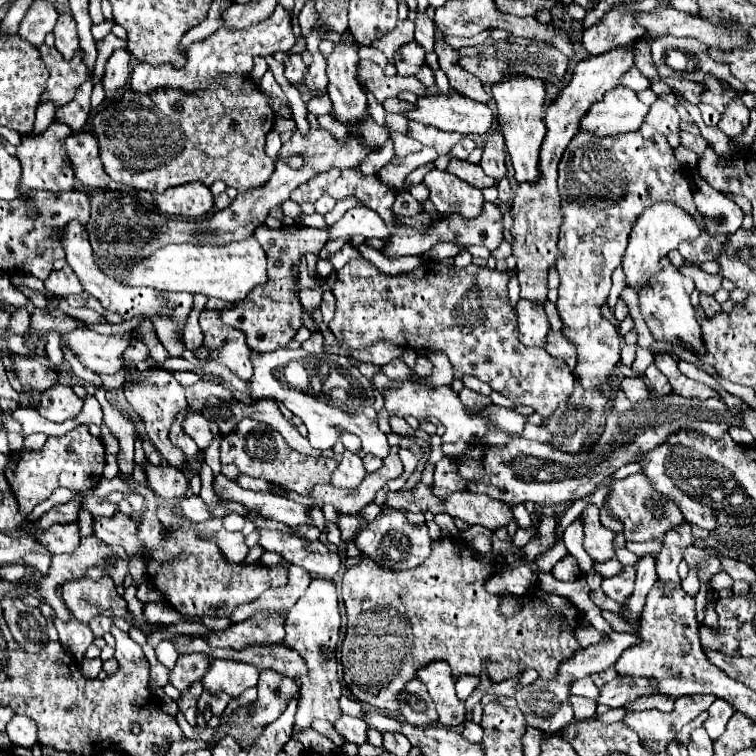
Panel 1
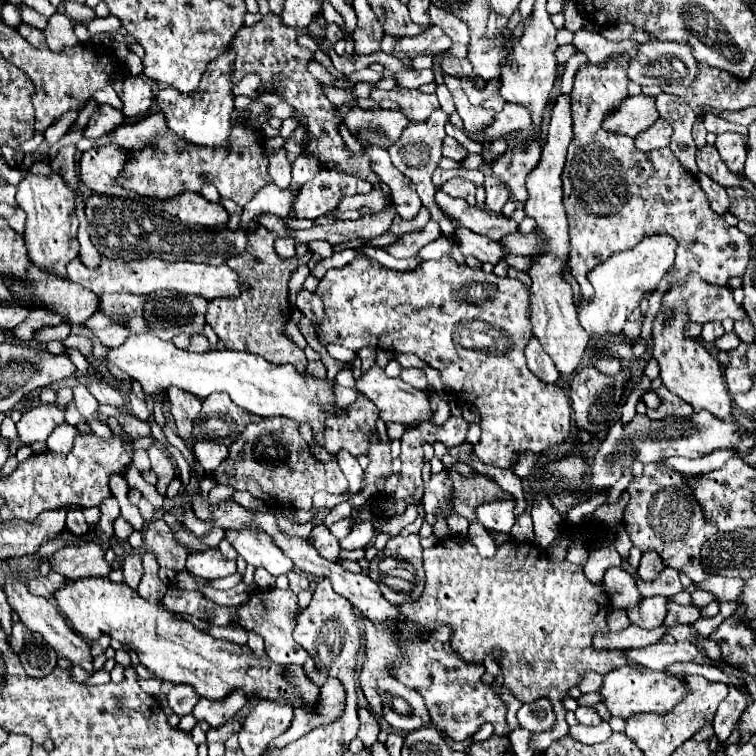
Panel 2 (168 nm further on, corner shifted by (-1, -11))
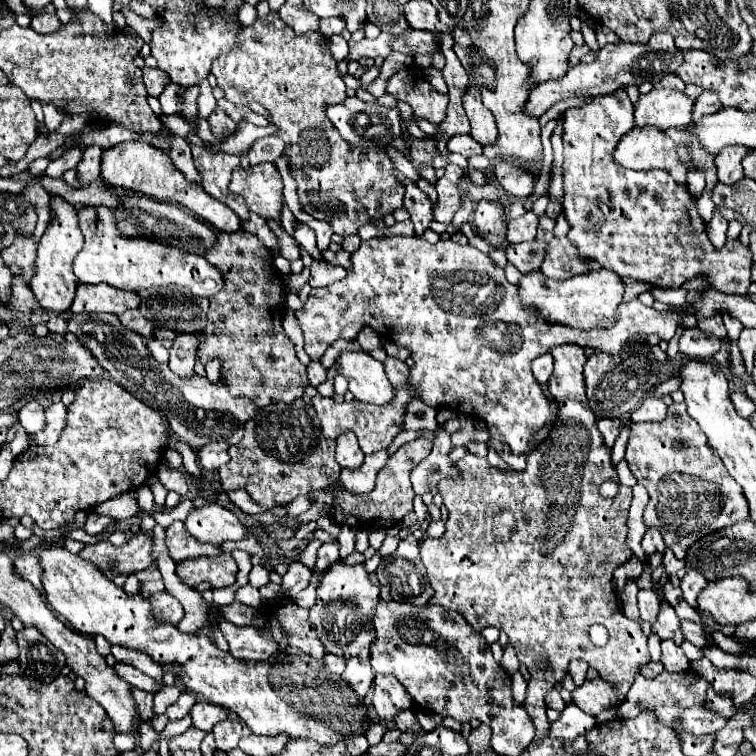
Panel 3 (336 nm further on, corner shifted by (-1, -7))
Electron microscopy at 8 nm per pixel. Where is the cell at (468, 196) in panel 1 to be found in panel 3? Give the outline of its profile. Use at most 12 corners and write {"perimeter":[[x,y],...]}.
{"perimeter":[[533,210],[511,220],[507,242],[535,240],[539,216]]}

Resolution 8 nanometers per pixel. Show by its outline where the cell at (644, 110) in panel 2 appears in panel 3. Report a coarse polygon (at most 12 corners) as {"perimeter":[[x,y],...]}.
{"perimeter":[[651,90],[635,104],[635,126],[691,124],[695,100]]}

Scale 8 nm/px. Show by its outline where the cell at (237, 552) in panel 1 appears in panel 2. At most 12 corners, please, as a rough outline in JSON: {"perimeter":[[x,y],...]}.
{"perimeter":[[217,548],[191,552],[187,570],[215,580],[235,574],[235,560]]}

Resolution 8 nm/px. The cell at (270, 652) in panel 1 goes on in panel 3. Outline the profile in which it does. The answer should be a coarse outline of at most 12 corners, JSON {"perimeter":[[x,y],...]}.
{"perimeter":[[332,653],[323,657],[325,667],[341,675],[346,660]]}

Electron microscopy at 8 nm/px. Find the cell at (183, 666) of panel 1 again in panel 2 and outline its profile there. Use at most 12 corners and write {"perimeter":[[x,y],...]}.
{"perimeter":[[187,684],[169,690],[167,700],[175,714],[185,716],[199,696]]}

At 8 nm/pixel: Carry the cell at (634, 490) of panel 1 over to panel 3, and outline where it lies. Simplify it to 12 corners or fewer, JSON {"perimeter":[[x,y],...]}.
{"perimeter":[[671,404],[631,426],[645,526],[687,548],[749,518],[707,436]]}

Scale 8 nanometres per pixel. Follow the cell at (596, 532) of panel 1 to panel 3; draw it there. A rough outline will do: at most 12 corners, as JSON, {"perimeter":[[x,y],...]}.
{"perimeter":[[639,590],[643,620],[655,622],[661,602],[653,590]]}

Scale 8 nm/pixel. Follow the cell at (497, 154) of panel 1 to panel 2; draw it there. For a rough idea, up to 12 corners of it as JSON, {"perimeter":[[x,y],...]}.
{"perimeter":[[485,176],[487,208],[501,214],[509,200],[507,186],[497,176]]}

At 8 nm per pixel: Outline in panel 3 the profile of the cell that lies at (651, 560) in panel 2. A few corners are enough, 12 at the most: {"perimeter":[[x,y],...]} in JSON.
{"perimeter":[[647,528],[641,544],[647,556],[665,552],[661,532]]}

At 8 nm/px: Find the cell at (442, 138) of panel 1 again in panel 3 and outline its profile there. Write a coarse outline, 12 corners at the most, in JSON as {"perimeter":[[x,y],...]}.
{"perimeter":[[453,136],[451,152],[465,158],[481,154],[481,144],[471,136]]}

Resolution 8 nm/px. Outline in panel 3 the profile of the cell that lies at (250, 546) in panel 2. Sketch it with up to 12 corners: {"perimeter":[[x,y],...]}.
{"perimeter":[[219,504],[193,508],[185,528],[199,542],[243,540],[247,528]]}

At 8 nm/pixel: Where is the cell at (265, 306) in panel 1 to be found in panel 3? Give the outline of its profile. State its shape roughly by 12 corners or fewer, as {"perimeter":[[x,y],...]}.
{"perimeter":[[215,230],[223,272],[197,356],[259,408],[309,384],[281,326],[279,270],[247,230]]}

